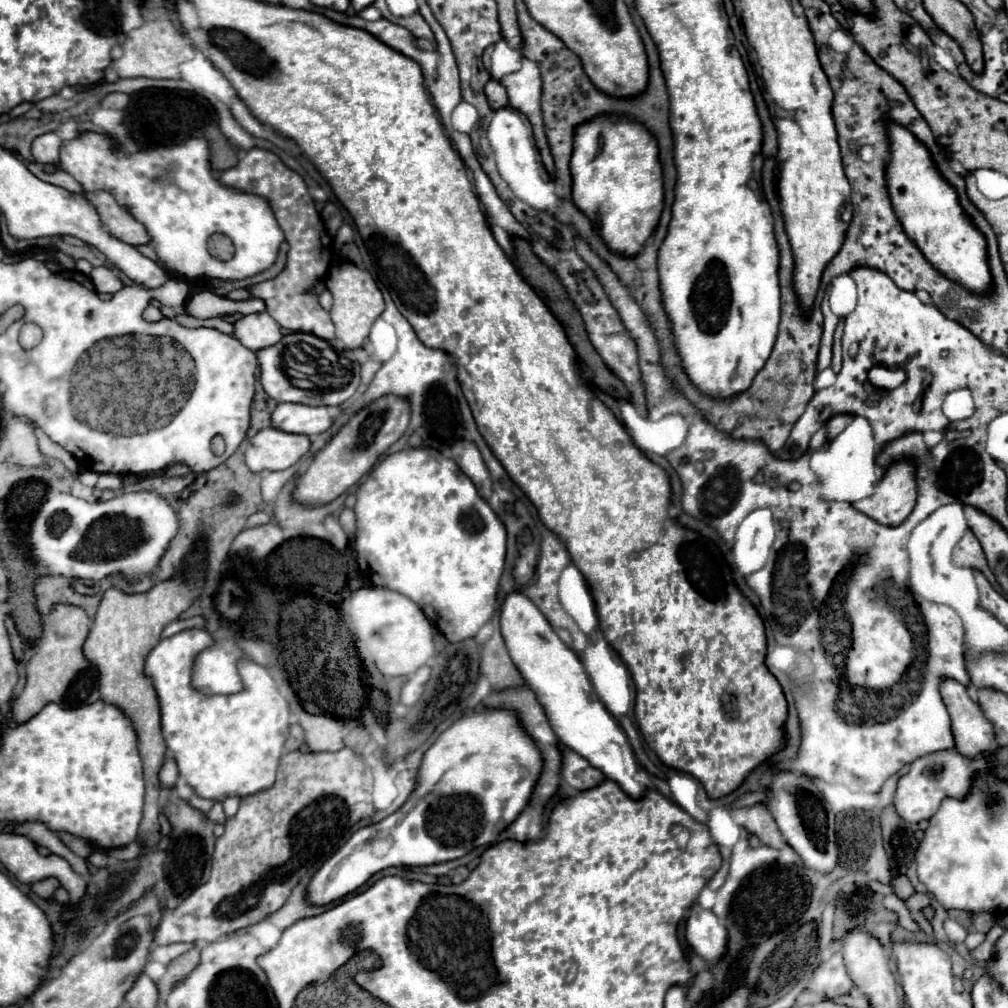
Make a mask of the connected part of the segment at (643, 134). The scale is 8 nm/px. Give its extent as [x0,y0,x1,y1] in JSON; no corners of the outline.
[570,116,664,256]

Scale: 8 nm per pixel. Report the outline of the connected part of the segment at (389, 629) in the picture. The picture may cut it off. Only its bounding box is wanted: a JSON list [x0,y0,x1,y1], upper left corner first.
[342,586,436,676]

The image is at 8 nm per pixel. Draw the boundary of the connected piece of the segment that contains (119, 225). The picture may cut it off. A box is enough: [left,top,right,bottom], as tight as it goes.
[82,192,148,246]

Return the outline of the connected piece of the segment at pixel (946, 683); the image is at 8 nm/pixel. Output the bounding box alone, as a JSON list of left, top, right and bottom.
[940,678,996,756]

